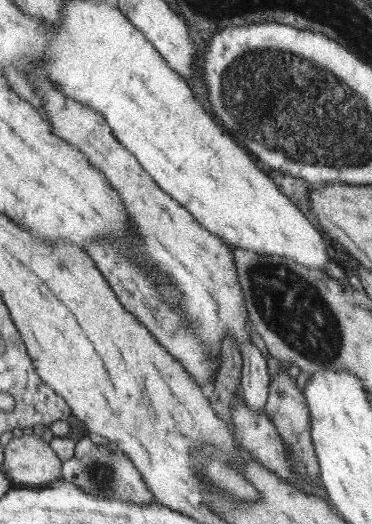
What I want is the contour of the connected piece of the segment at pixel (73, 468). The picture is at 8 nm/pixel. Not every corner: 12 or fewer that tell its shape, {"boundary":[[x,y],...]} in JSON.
{"boundary":[[82,439],[61,479],[97,497],[157,502],[128,454]]}

